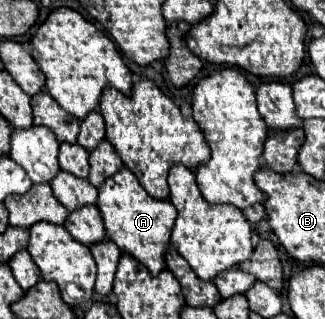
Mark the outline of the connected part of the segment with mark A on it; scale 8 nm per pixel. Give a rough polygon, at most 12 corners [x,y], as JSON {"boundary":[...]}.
{"boundary":[[122,168],[98,188],[108,240],[152,276],[176,208]]}

